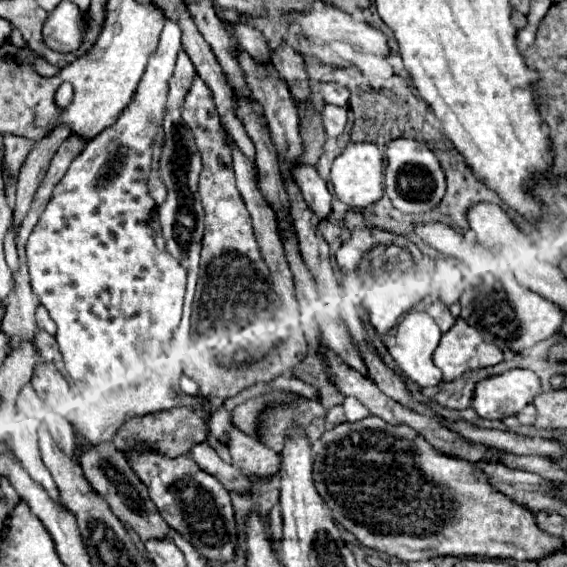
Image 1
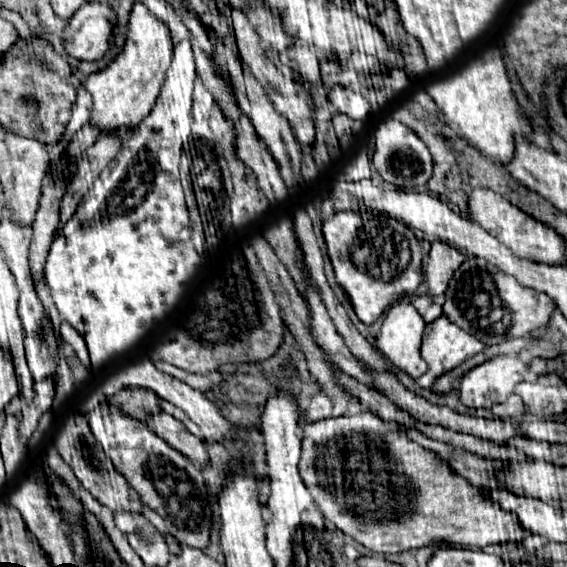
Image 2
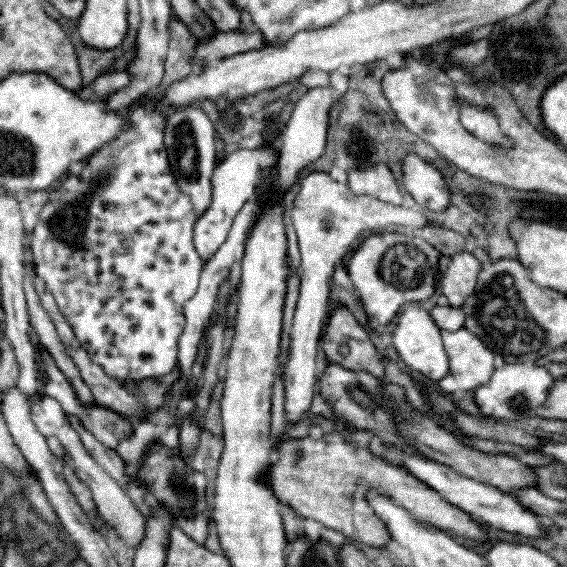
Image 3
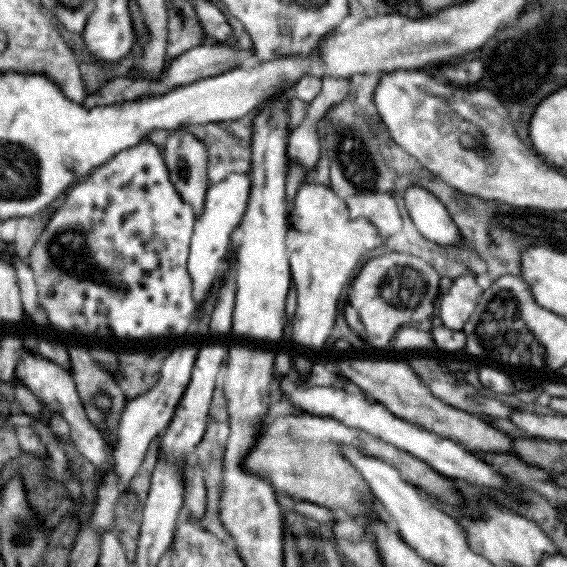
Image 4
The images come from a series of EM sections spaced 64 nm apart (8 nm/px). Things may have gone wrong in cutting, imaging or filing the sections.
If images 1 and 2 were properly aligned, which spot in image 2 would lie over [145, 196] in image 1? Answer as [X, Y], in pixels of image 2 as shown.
[172, 216]

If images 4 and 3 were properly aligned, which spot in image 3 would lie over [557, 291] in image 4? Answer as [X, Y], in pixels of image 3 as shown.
[559, 272]

